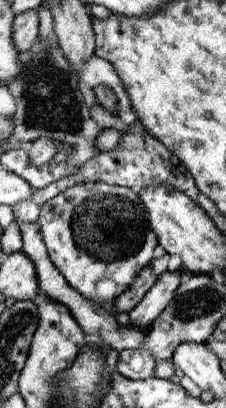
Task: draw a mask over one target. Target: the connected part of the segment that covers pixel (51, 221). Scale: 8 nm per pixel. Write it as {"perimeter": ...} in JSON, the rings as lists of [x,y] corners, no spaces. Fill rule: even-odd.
{"perimeter":[[[103,182],[77,184],[45,202],[37,221],[49,259],[83,298],[99,302],[116,300],[134,284],[137,274],[151,263],[158,245],[157,236],[150,229],[149,215],[136,190]]]}

